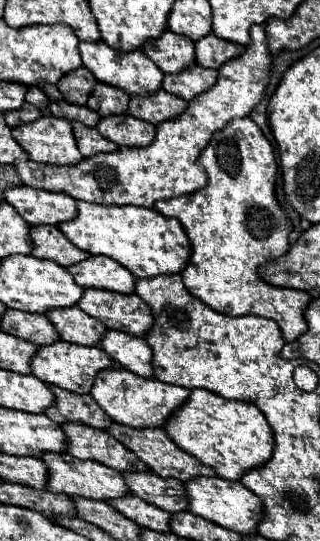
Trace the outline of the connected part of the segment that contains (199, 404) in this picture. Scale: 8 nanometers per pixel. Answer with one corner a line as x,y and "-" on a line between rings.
194,389
164,429
182,451
194,455
228,481
240,481
250,469
268,463
274,451
272,429
258,407
246,401
228,401
206,389

